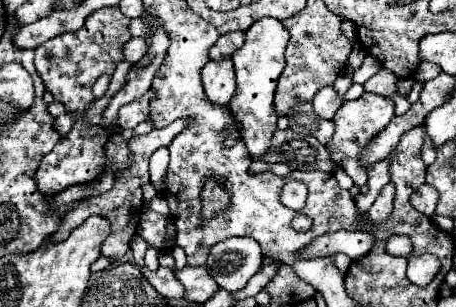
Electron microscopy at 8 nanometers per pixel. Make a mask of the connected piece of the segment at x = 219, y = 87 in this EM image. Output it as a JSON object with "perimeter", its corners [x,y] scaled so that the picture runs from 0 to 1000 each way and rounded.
{"perimeter":[[[507,192],[458,199],[445,225],[445,290],[463,336],[498,342],[515,303],[515,225]]]}

